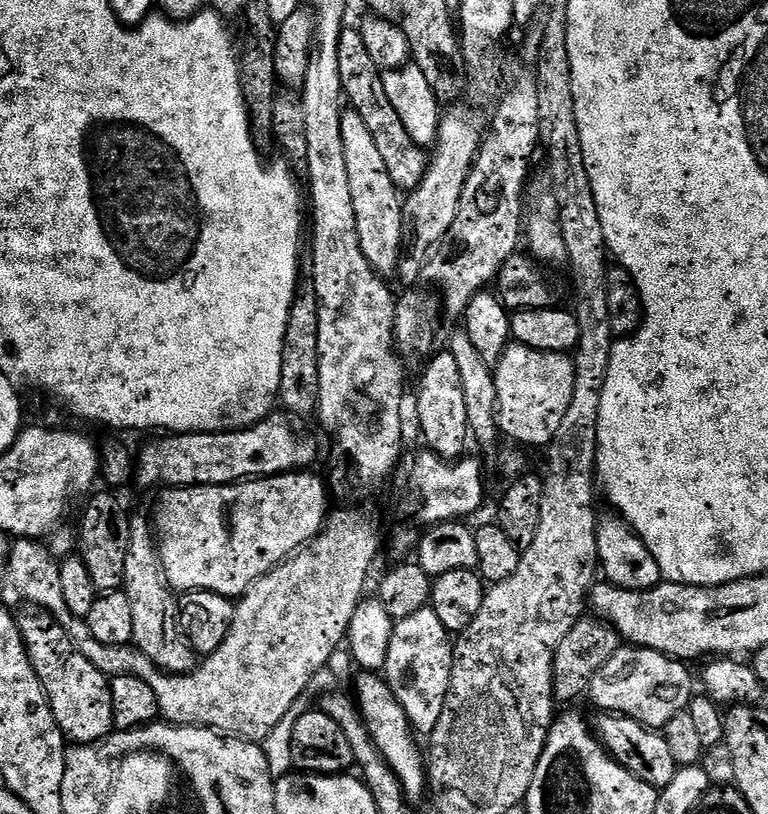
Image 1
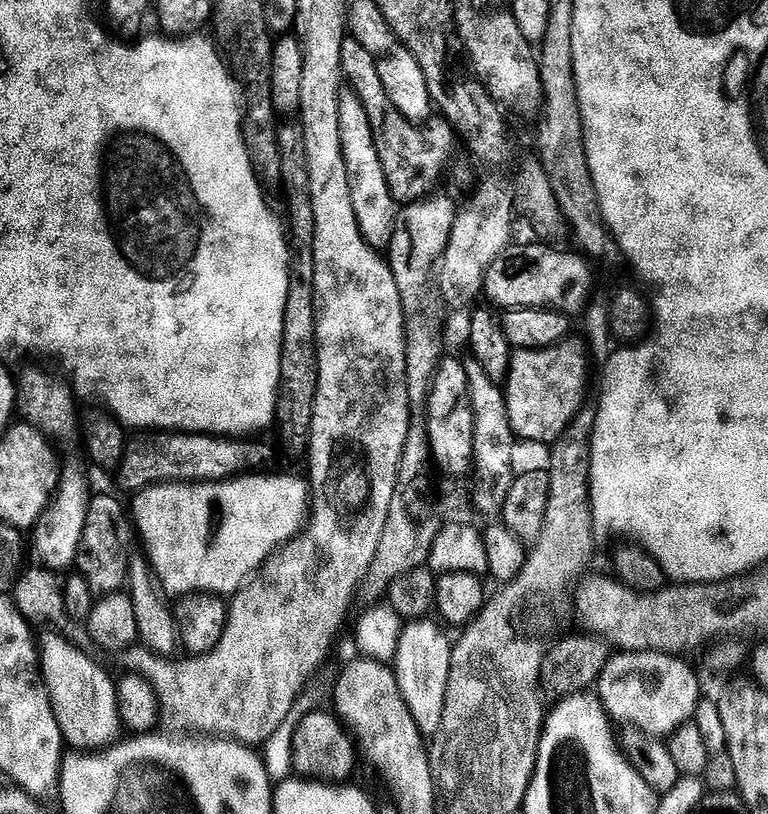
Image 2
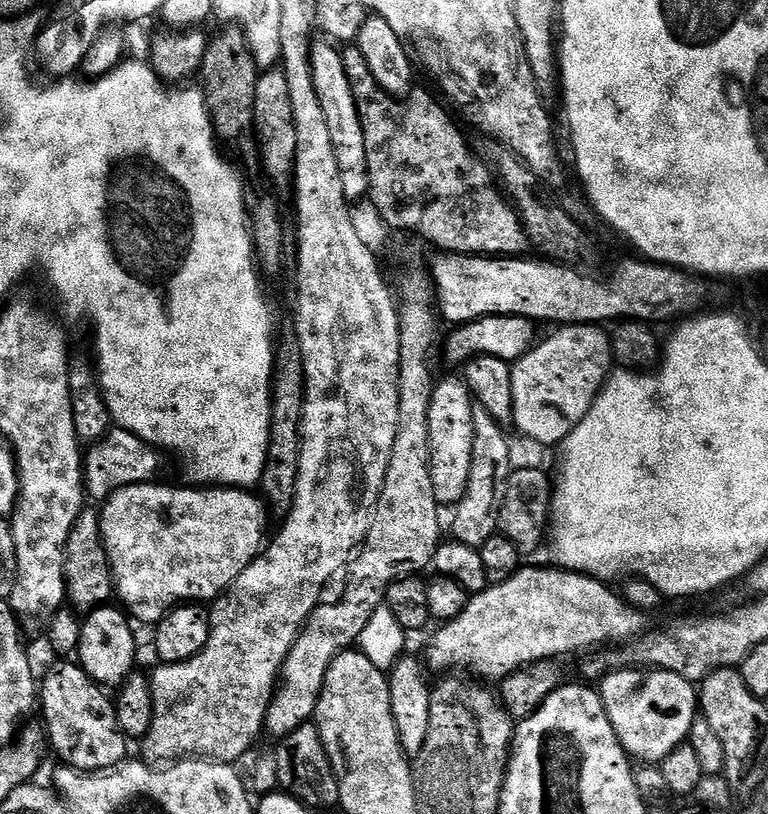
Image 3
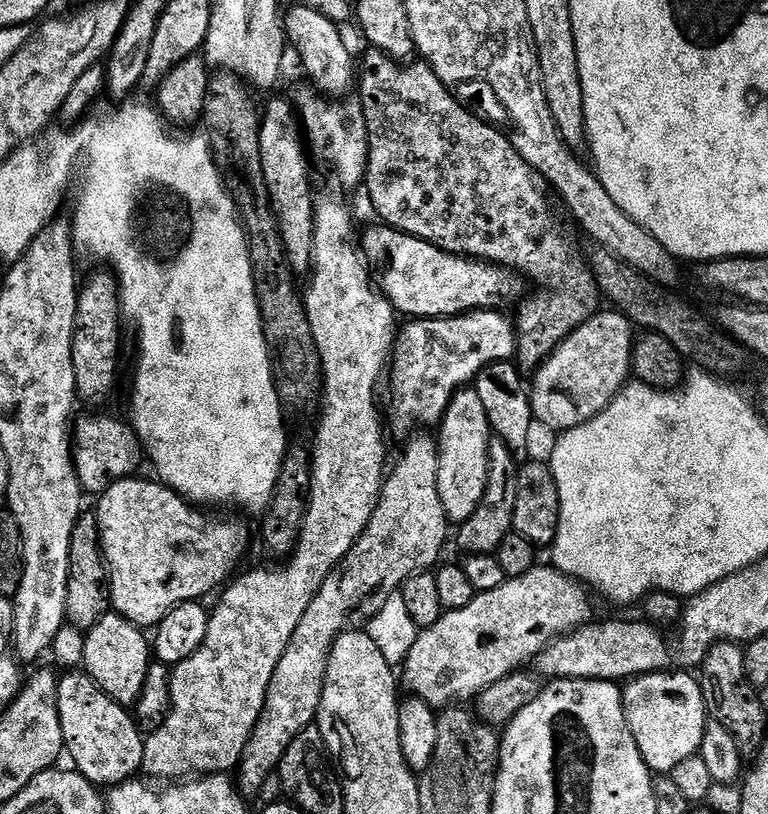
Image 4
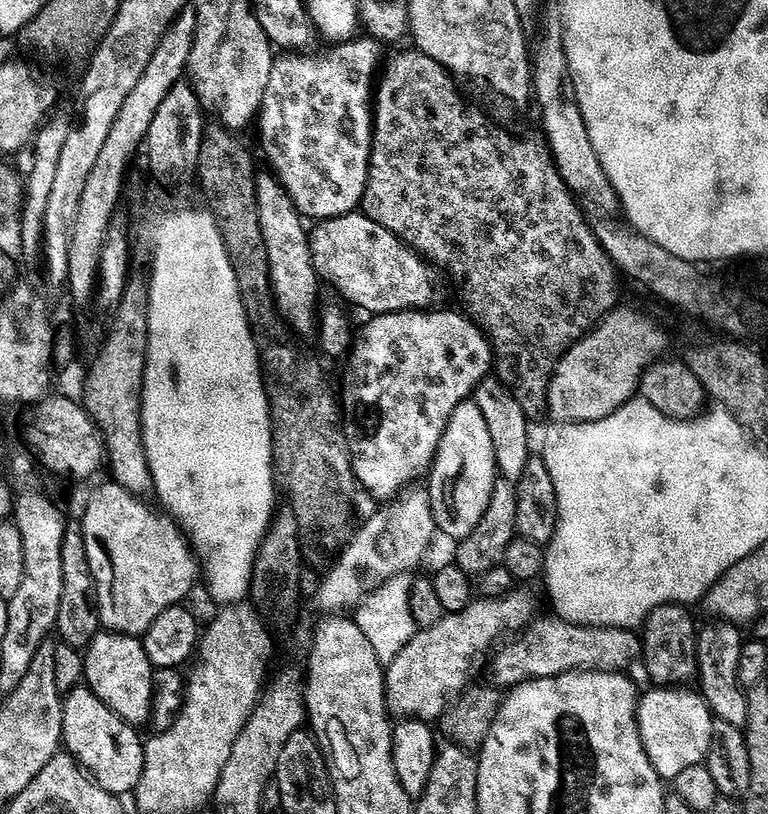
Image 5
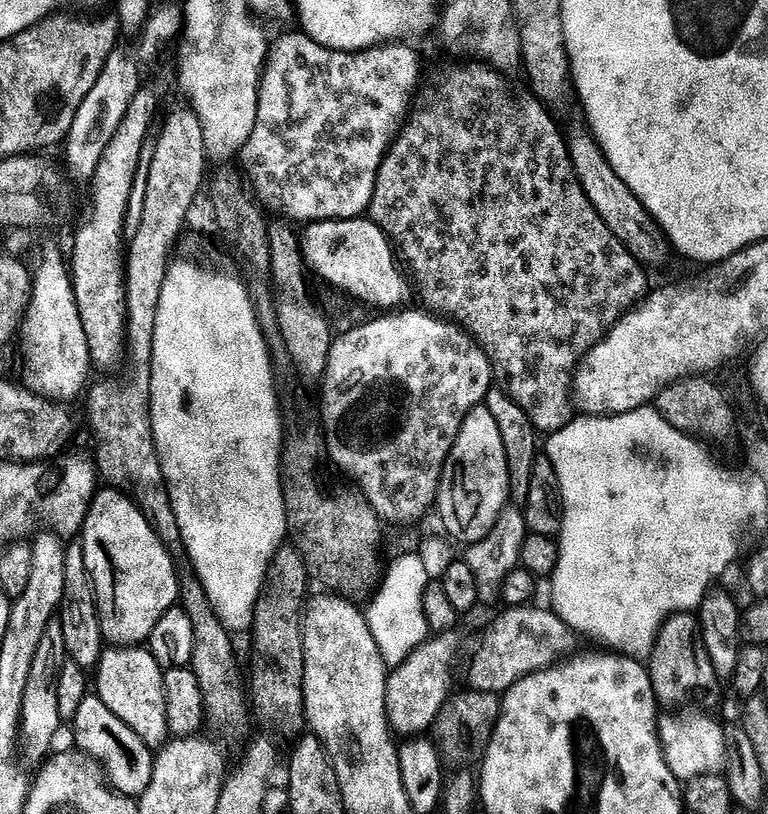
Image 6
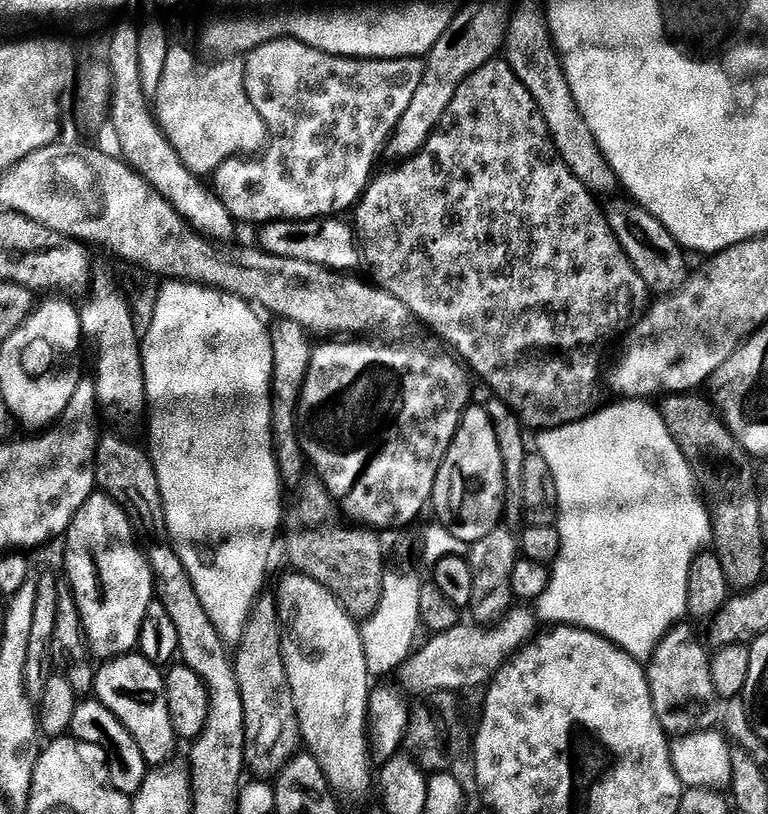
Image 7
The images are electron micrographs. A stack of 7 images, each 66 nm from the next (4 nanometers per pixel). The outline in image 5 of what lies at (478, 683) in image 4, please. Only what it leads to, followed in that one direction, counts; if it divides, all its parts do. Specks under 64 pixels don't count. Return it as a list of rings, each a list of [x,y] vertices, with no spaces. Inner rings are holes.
[[[528,596],[477,599],[466,610],[446,614],[434,626],[417,631],[405,649],[387,665],[389,713],[396,718],[439,721],[449,704],[468,691],[473,683],[472,675],[483,664],[485,667],[490,653],[497,647],[496,639],[511,624],[527,625],[533,619],[531,616],[532,600]]]

